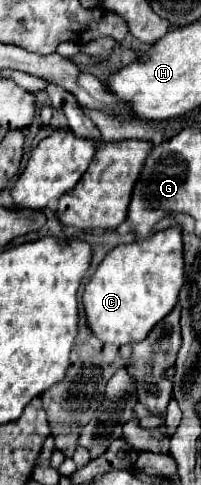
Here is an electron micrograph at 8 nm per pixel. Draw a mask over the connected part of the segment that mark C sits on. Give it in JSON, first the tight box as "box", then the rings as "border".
{"box":[83,226,185,346],"border":[[[181,226],[155,232],[133,244],[121,244],[103,258],[83,292],[83,308],[89,328],[105,344],[123,346],[139,342],[173,310],[183,282],[185,262]]]}

